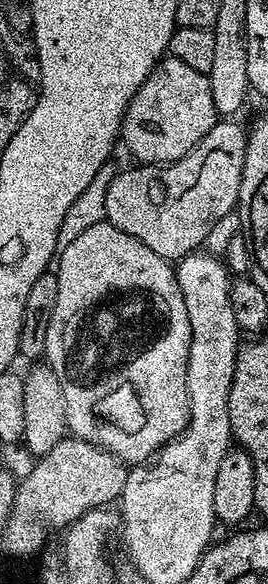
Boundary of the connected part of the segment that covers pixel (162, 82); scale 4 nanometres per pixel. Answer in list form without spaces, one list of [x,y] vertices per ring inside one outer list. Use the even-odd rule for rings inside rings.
[[[167,55],[147,76],[145,83],[141,83],[137,95],[133,95],[133,99],[123,116],[121,145],[122,148],[124,145],[136,157],[136,162],[145,165],[161,165],[179,161],[193,147],[197,147],[197,143],[201,143],[201,139],[205,139],[207,132],[215,126],[216,120],[217,112],[207,74],[193,71],[193,67],[181,63],[181,59]]]

